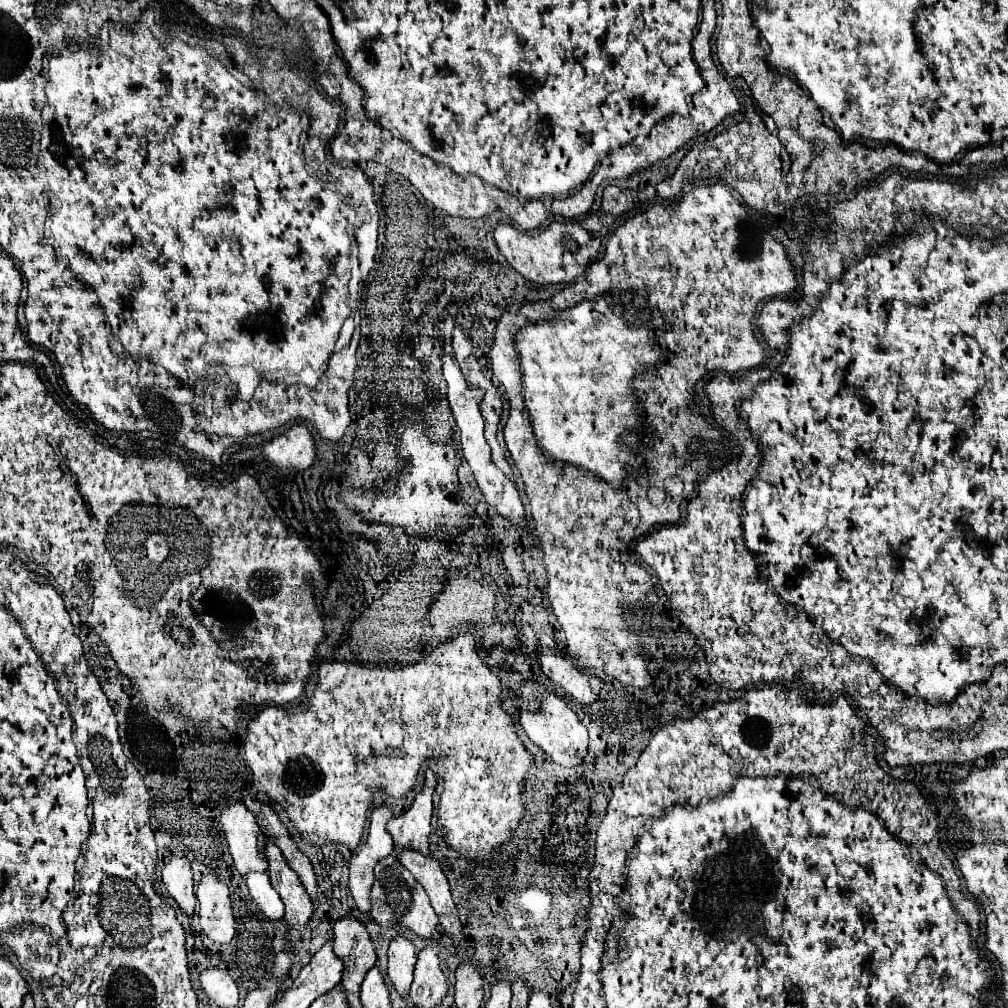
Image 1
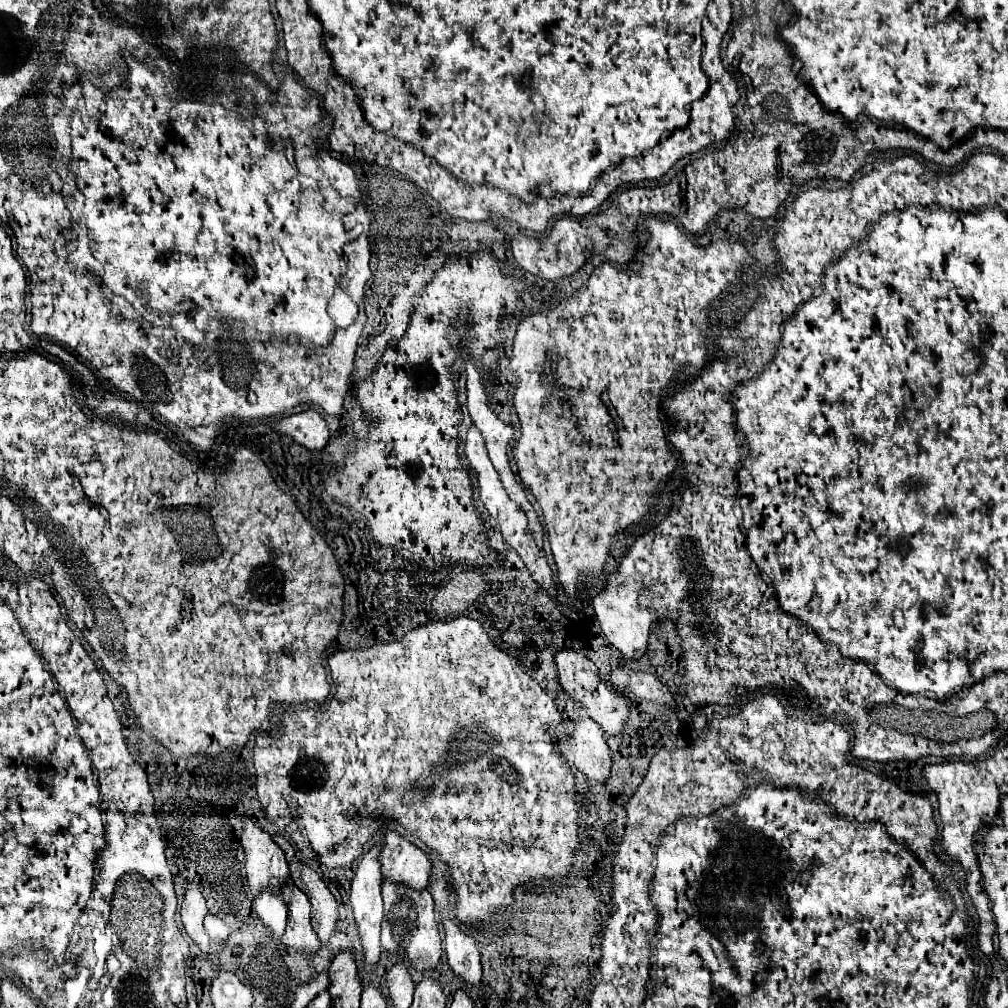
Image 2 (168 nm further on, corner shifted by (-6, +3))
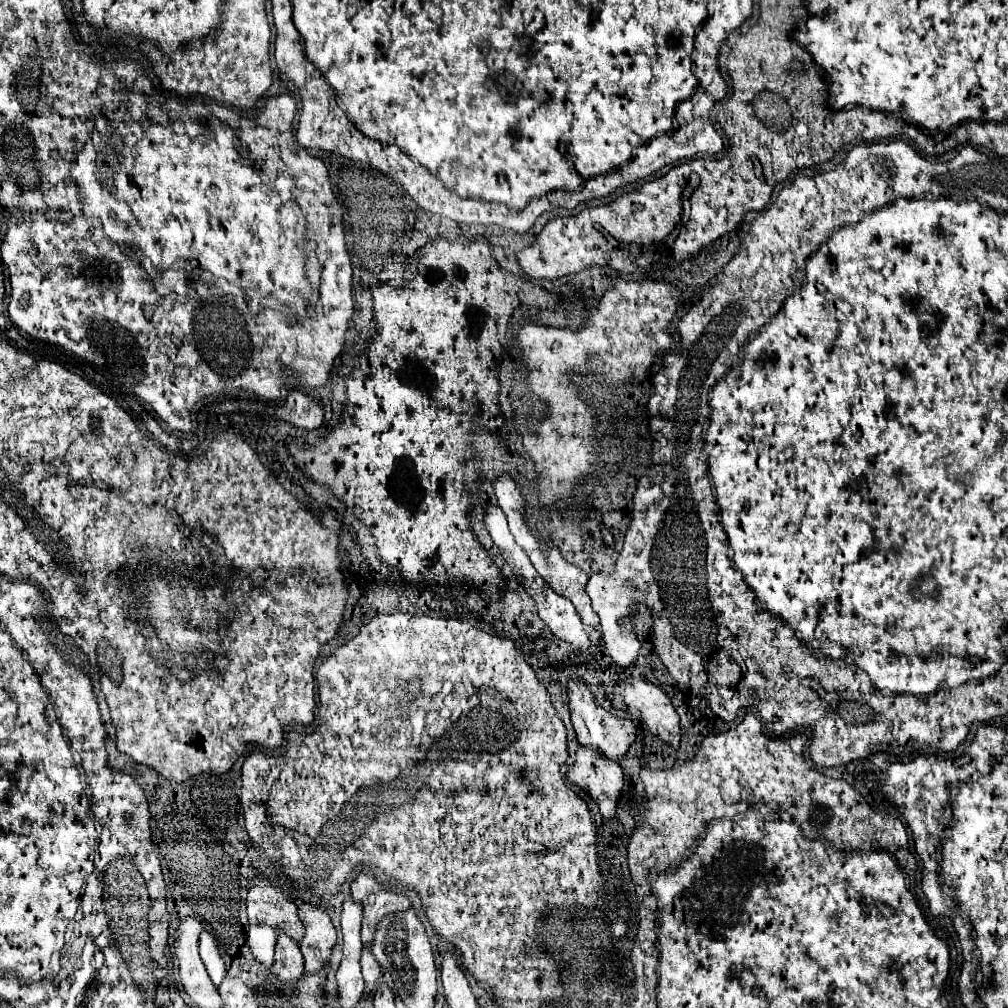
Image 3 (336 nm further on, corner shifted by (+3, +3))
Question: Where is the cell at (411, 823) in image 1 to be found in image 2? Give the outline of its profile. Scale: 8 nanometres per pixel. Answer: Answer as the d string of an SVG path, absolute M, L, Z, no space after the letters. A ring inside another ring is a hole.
M394 829L386 831L384 843L386 845L380 855L382 875L412 889L424 889L432 873L430 857Z

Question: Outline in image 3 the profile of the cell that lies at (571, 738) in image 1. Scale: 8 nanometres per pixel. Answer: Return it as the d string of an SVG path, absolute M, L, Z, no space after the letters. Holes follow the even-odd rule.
M579 747L575 765L566 773L569 781L583 789L599 807L605 819L613 819L625 793L625 775L619 763L605 761L597 751Z

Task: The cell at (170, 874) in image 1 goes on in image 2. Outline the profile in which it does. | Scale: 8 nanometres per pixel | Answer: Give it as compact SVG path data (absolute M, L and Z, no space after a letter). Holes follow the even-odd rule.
M188 883L188 889L184 893L184 901L180 907L180 919L182 919L184 931L192 937L194 943L198 943L202 953L208 953L208 947L210 947L210 939L202 925L202 919L206 913L208 913L208 907L200 887L196 883Z

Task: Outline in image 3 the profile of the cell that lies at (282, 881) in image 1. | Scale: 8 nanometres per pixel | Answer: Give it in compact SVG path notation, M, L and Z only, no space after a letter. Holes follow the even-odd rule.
M279 935L277 949L275 949L275 963L273 973L283 973L283 983L293 983L303 975L303 955L299 945L293 943L287 935Z

